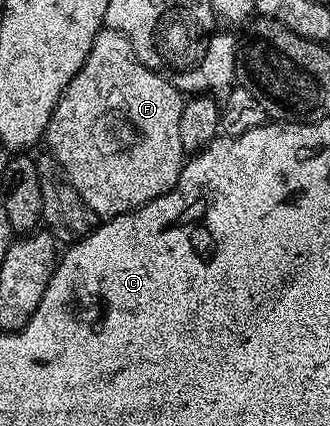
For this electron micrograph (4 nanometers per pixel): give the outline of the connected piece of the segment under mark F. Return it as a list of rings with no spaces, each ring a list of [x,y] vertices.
[[[104,26],[97,38],[93,38],[89,58],[85,58],[81,70],[77,70],[69,86],[65,86],[53,110],[53,118],[49,118],[45,144],[51,147],[48,148],[50,155],[65,166],[69,182],[77,186],[77,194],[89,202],[96,217],[110,218],[134,212],[153,202],[153,198],[170,192],[179,183],[185,163],[179,130],[184,99],[184,93],[174,88],[163,73],[154,72],[136,60],[133,46],[125,34]]]

